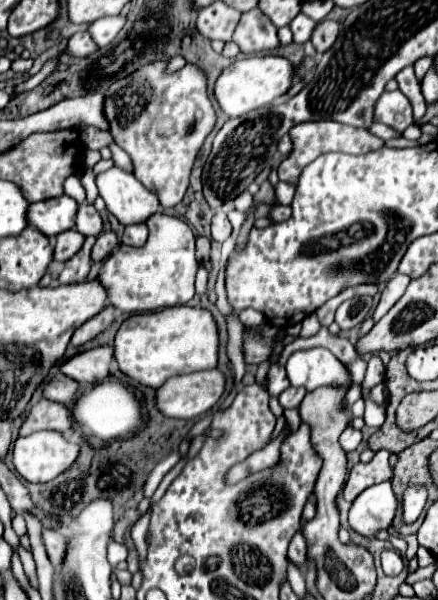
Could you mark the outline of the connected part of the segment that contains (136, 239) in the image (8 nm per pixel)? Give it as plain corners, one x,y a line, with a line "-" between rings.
140,223
140,225
126,227
126,233
122,237
122,243
132,245
132,247
142,247
146,243
146,239
148,239
148,229
146,229
144,223

